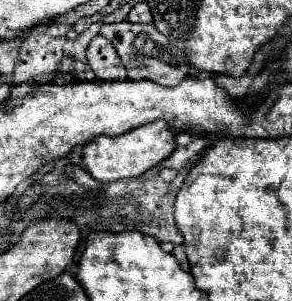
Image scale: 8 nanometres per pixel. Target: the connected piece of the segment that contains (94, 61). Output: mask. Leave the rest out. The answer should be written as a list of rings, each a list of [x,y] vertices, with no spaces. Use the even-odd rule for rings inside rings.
[[[97,35],[89,43],[87,63],[93,69],[95,77],[101,81],[125,81],[127,79],[127,71],[121,65],[121,59],[115,47],[111,45],[111,41],[107,41],[101,35]]]

